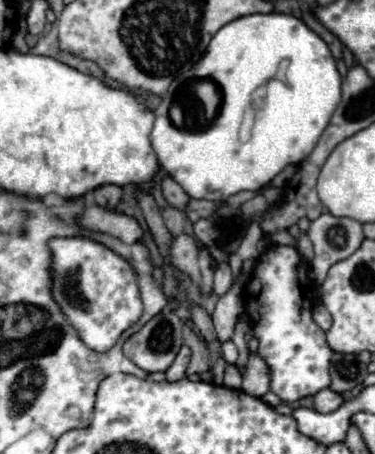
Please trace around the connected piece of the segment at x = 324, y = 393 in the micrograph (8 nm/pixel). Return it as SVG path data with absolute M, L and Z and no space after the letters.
M322 389L316 397L314 397L314 409L320 413L328 413L328 411L336 411L340 405L344 403L344 397L338 395L332 389Z

